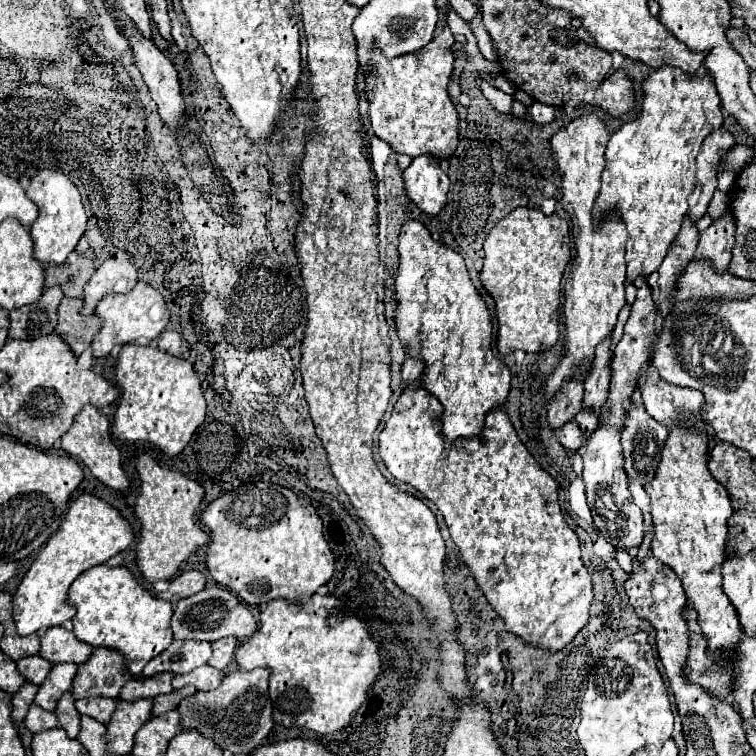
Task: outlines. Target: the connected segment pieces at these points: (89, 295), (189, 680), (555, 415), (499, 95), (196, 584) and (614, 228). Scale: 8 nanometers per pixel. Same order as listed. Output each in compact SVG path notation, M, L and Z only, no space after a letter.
M129 259L103 261L97 267L97 271L93 273L93 277L89 279L89 283L85 285L85 295L83 295L85 307L81 309L81 313L93 315L101 297L105 297L109 293L131 291L137 281L139 281L137 267Z
M203 665L203 667L193 669L187 675L175 675L173 687L181 689L185 685L195 685L199 691L211 691L211 689L217 689L221 685L221 681L223 681L223 673L221 671L217 671L211 665Z
M573 379L573 383L565 383L565 387L561 387L561 395L557 395L557 399L553 399L553 403L547 405L549 411L549 423L553 429L561 427L563 423L567 423L569 419L573 419L583 403L583 383L577 383L577 379Z
M477 79L477 81L479 81L481 93L485 95L485 99L489 99L491 105L495 105L495 109L505 111L505 113L511 113L511 105L509 105L509 95L507 93L503 93L497 87L489 85L485 79Z
M193 569L193 571L185 571L179 577L175 577L171 581L169 589L163 591L163 593L157 593L157 597L167 599L171 603L177 603L185 597L191 597L191 595L199 593L201 589L205 589L205 575L201 571Z
M583 113L581 117L567 123L563 129L559 129L551 137L551 149L553 159L559 165L561 179L563 179L563 199L561 205L571 217L571 235L573 235L573 247L577 251L567 281L565 281L565 357L553 371L553 375L547 381L547 399L553 397L553 393L561 387L565 379L569 379L573 373L573 365L581 365L583 375L591 367L595 345L611 333L611 329L617 323L617 313L627 303L625 301L625 223L617 215L617 211L607 211L599 221L593 219L593 203L595 195L599 191L601 171L603 171L603 159L605 159L605 147L609 143L609 131L605 125L605 119L597 113Z

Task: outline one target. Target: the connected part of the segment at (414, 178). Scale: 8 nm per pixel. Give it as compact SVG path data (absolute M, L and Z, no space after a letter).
M423 155L413 159L403 177L405 189L419 209L429 215L437 215L443 209L445 195L449 191L449 177L441 169L437 157Z

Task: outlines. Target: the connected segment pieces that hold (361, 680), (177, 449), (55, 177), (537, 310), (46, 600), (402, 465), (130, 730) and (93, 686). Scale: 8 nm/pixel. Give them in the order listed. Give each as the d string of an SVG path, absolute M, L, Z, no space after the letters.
M313 595L301 605L293 605L285 599L271 601L259 617L259 629L237 647L235 659L241 669L265 667L271 671L269 697L273 701L273 719L285 727L311 729L328 735L345 727L355 711L367 701L367 693L383 673L383 661L379 657L379 645L369 635L365 621L357 615L347 615L343 601L333 595Z
M123 345L117 361L117 387L121 389L121 401L111 425L115 439L151 441L173 457L183 451L205 421L207 403L193 365L153 345Z
M41 169L35 177L31 177L27 197L39 207L39 219L35 219L35 223L31 225L35 259L39 259L43 265L65 263L67 255L77 247L87 225L87 211L83 207L83 197L79 189L67 175L55 169Z
M517 207L487 235L481 281L495 299L499 353L507 355L517 349L539 353L557 343L562 329L561 280L571 257L569 245L569 223L565 219L529 207Z
M79 495L71 503L63 525L41 549L13 595L13 619L17 625L17 633L31 635L41 627L49 629L73 619L77 609L67 601L71 583L89 567L105 563L113 555L125 551L133 541L135 533L131 523L113 505L95 495Z
M421 377L413 381L399 397L397 409L393 409L379 435L383 463L395 479L413 485L439 507L453 543L459 547L487 601L505 619L507 631L523 637L529 645L541 645L549 651L563 649L587 625L593 591L591 577L581 561L581 541L563 519L555 479L521 443L505 407L489 411L481 435L455 439L449 449L441 431L441 415L441 403L421 387Z
M139 699L133 703L119 701L117 711L113 713L107 729L109 751L115 755L127 755L133 749L135 733L153 717L153 699Z
M97 647L91 657L79 665L77 677L73 681L73 695L75 699L91 697L91 695L105 695L105 697L117 697L121 689L109 689L109 655L111 663L115 667L125 669L125 657L119 651L113 651L109 647Z

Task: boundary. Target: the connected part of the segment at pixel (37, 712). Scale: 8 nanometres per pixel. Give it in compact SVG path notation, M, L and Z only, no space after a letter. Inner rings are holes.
M33 703L25 717L25 725L31 733L41 733L41 731L57 727L57 715L53 711L45 711Z

